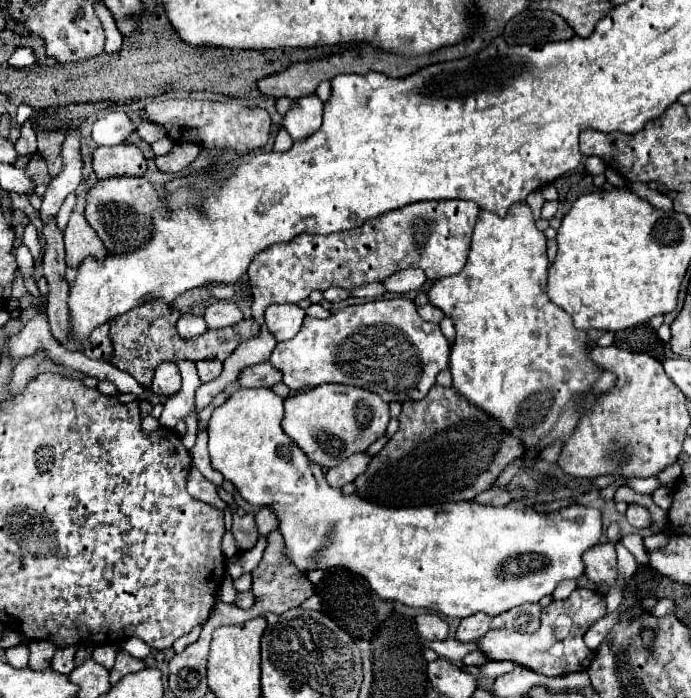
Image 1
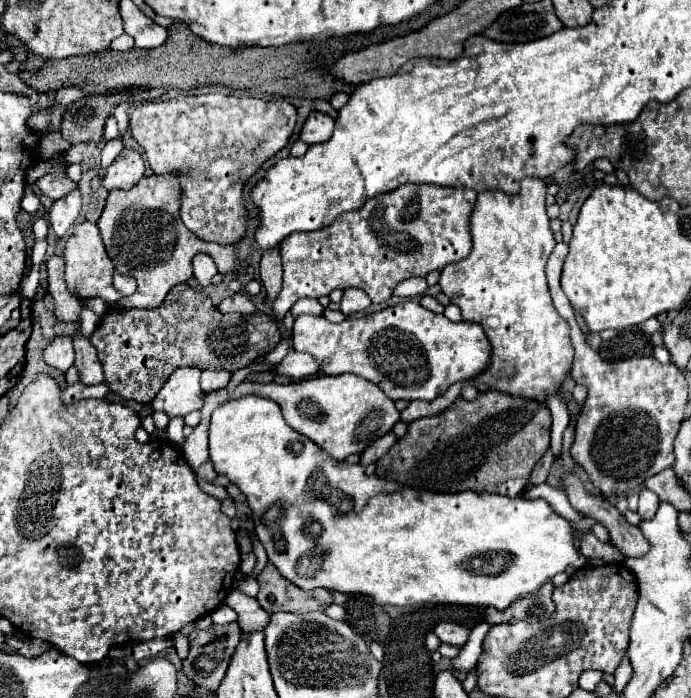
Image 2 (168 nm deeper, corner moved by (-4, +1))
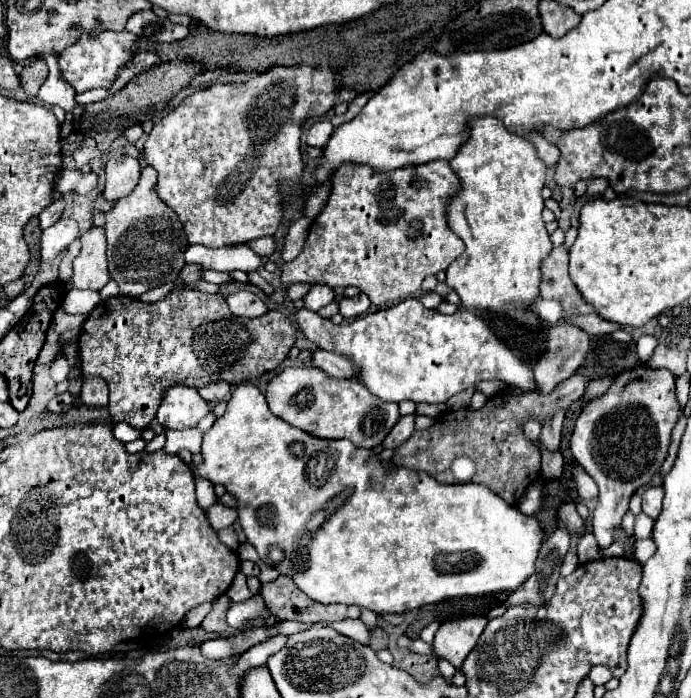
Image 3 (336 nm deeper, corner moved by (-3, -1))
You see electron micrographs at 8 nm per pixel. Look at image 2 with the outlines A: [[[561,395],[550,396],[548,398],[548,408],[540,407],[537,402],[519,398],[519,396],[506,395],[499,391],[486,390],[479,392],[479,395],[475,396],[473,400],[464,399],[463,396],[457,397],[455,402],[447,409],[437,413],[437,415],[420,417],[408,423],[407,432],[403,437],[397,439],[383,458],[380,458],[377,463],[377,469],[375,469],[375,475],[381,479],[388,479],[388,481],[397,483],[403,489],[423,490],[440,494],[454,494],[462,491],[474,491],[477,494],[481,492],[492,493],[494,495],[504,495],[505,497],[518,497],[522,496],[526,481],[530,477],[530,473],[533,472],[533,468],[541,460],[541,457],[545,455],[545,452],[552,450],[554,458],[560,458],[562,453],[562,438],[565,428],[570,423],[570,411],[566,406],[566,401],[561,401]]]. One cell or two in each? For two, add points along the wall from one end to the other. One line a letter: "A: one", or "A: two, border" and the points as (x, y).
A: two, border (548, 407), (551, 416), (550, 449)

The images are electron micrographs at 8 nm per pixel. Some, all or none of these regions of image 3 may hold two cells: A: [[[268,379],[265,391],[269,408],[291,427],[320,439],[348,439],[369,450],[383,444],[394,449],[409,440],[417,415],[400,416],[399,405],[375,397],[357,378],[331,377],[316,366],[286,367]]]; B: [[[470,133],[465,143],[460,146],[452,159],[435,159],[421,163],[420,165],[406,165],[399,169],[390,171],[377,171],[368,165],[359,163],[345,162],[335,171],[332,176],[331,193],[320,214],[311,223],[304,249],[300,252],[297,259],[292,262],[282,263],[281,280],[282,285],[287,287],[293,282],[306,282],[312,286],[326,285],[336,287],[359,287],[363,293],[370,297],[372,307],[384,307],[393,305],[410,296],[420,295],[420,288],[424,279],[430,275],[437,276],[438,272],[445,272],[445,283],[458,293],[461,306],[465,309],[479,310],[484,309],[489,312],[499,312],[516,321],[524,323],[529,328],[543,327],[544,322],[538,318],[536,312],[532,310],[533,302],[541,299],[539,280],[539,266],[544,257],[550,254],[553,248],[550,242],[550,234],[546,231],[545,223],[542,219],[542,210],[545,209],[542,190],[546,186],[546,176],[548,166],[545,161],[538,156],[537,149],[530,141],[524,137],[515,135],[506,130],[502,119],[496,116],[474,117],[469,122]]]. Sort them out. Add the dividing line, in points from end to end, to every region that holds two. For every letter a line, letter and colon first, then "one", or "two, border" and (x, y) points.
A: two, border (401, 416), (387, 433), (382, 441), (383, 443)
B: two, border (449, 160), (459, 188), (447, 202), (446, 221), (463, 242), (464, 250), (444, 271)

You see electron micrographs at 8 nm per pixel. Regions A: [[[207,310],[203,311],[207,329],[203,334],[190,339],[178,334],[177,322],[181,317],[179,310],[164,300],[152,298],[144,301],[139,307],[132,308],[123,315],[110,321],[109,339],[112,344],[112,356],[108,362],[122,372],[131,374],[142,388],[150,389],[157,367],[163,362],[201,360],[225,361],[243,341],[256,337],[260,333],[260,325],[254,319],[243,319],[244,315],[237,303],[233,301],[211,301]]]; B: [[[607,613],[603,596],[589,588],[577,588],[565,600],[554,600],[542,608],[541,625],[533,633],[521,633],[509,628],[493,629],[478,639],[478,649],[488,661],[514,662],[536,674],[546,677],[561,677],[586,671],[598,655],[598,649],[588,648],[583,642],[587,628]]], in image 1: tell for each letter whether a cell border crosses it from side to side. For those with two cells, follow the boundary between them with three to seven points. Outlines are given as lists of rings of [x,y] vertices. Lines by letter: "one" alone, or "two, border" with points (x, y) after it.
A: two, border (243, 319), (233, 325), (207, 329)
B: one

